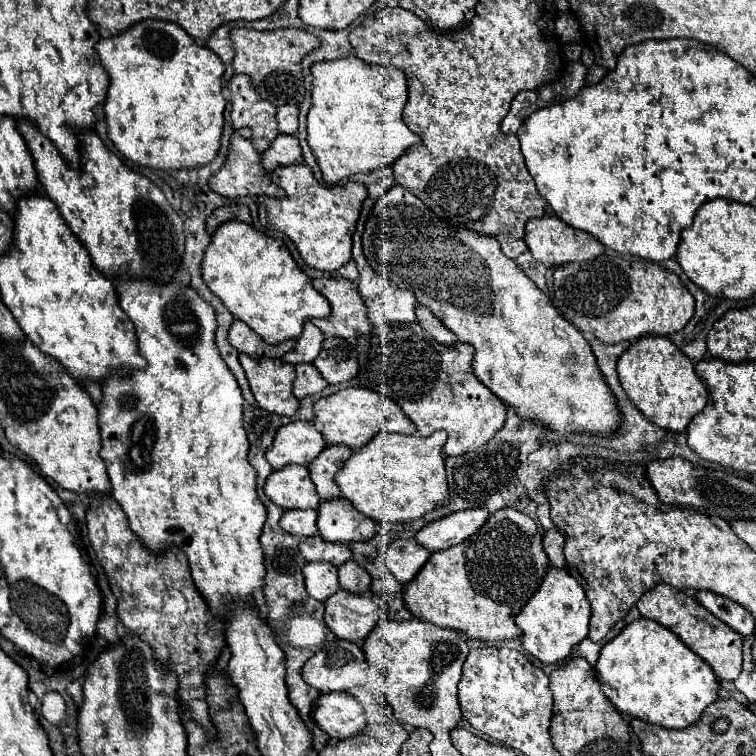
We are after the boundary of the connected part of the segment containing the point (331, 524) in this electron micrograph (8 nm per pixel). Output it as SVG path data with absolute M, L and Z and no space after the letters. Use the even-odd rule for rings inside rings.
M325 501L317 509L319 535L329 543L369 541L377 533L377 521L359 513L349 501Z

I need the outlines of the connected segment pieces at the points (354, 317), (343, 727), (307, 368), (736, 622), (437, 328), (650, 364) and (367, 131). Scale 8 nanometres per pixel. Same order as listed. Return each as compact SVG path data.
M313 279L313 285L331 303L331 315L325 321L313 321L325 337L357 339L369 333L367 307L357 287L347 279Z
M337 691L317 697L313 719L317 727L333 739L347 739L365 729L365 713L359 701Z
M313 363L295 365L295 371L297 371L297 379L293 383L293 395L297 399L303 399L307 395L317 395L327 387L327 381L321 377L321 373L317 373Z
M699 591L695 599L699 605L703 605L709 613L713 613L719 621L729 625L739 635L747 637L753 633L753 619L749 617L749 613L745 613L745 609L741 609L741 605L709 591Z
M423 305L417 307L417 323L427 331L431 333L441 345L455 345L457 343L457 337Z
M645 335L633 343L617 361L619 381L635 407L665 431L681 433L697 411L707 403L707 389L695 375L691 359L681 353L667 337Z
M345 57L315 63L311 73L313 105L307 115L307 143L313 149L327 183L341 183L357 173L391 167L409 147L421 143L419 135L409 131L403 121L407 79L399 69Z

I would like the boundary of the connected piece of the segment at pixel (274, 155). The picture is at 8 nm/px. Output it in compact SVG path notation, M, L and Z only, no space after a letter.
M279 135L273 145L261 155L263 157L263 167L267 173L275 171L281 165L293 165L301 159L301 147L299 139L295 135Z

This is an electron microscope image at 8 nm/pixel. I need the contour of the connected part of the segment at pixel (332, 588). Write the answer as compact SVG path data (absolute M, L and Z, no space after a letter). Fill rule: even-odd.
M307 563L303 567L303 577L305 577L307 593L317 601L325 601L341 589L337 579L337 569L333 565Z

